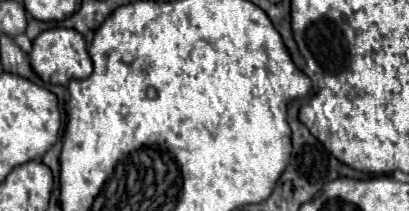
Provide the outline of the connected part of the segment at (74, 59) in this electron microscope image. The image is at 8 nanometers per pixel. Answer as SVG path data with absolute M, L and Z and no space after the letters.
M64 27L42 31L34 39L34 47L30 51L30 63L42 81L56 85L68 85L70 79L84 79L92 73L92 59L86 51L84 37L76 29L64 29Z

